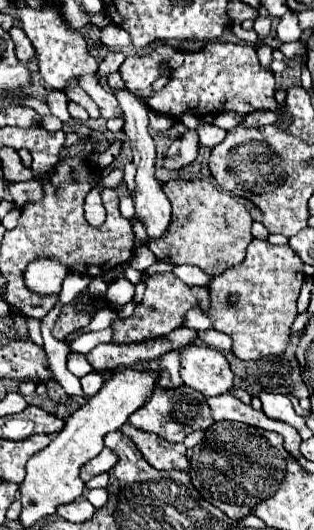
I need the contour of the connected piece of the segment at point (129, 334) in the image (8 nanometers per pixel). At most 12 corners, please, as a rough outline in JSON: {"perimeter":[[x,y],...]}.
{"perimeter":[[172,271],[150,275],[128,319],[110,323],[112,343],[164,337],[194,305],[210,309],[208,287]]}

